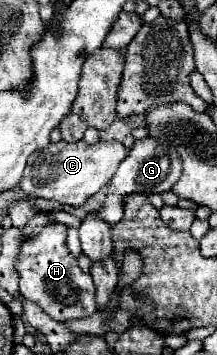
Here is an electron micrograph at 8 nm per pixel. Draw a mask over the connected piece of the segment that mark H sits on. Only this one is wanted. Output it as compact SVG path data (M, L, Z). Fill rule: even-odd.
M52 223L38 237L26 239L22 243L16 269L20 273L20 293L24 295L24 299L34 301L52 319L82 319L98 311L92 275L84 273L78 267L76 257L68 250L67 229L64 224Z

